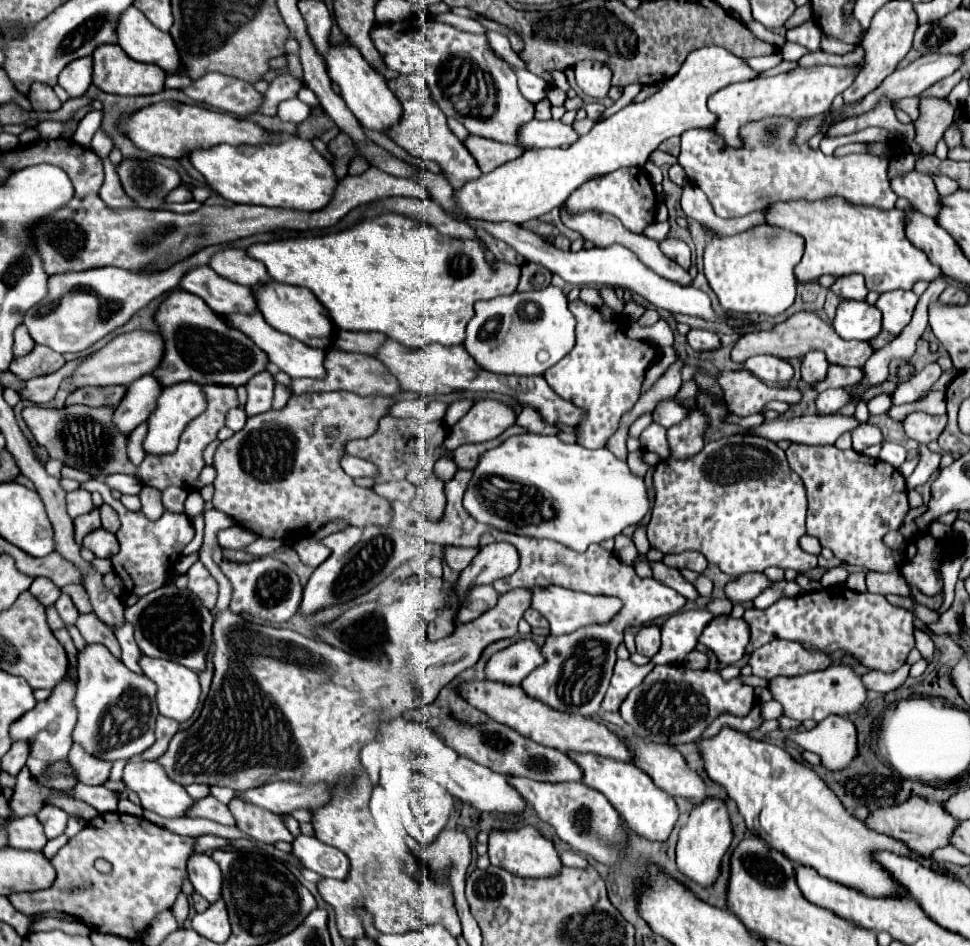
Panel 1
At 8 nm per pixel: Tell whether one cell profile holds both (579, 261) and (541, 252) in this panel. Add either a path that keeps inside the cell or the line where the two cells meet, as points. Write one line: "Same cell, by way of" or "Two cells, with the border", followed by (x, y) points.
Same cell, by way of (559, 265)

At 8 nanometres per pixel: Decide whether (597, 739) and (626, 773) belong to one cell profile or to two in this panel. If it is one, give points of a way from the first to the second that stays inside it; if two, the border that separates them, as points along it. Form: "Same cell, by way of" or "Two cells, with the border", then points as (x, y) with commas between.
Two cells, with the border (567, 753), (575, 752), (581, 755), (597, 754), (598, 756), (603, 756), (604, 758), (613, 758), (614, 760), (619, 760), (620, 762), (633, 763)

